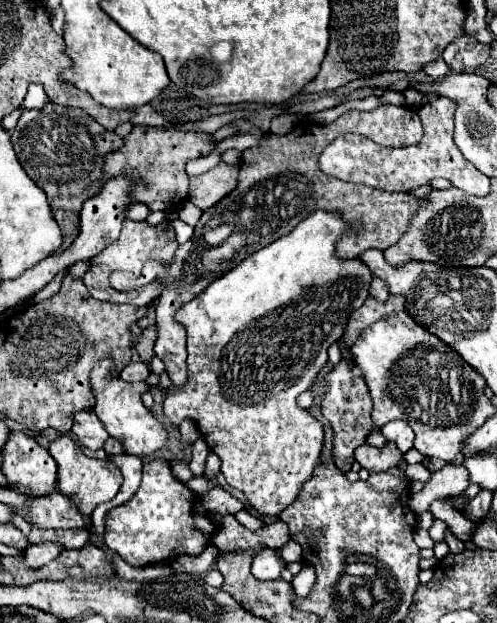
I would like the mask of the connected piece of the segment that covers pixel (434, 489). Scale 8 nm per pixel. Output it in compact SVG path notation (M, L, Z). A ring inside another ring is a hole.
M445 464L441 470L431 474L431 478L425 482L421 492L411 496L409 506L413 508L415 514L421 514L421 512L427 510L431 500L441 498L441 496L449 498L451 494L455 496L457 492L467 488L467 482L469 482L469 474L463 466L453 466L453 464L447 466Z

